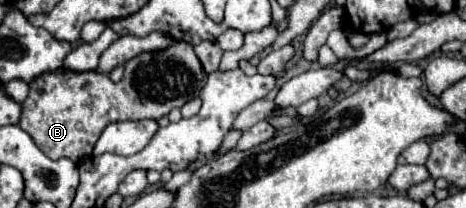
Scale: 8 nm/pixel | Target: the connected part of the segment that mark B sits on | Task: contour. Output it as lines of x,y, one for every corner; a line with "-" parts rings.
172,41
170,47
156,51
156,53
140,53
138,57
126,63
124,75
117,83
109,75
97,71
76,73
68,69
58,69
54,73
42,73
30,83
30,93
22,103
22,117
20,127
34,139
34,143
44,151
50,159
66,157
74,163
82,161
84,157
92,155
94,141
98,141
98,133
110,123
116,121
140,121
140,119
160,119
168,115
174,107
182,107
186,101
200,95
206,83
206,73
196,57
194,49
186,41

